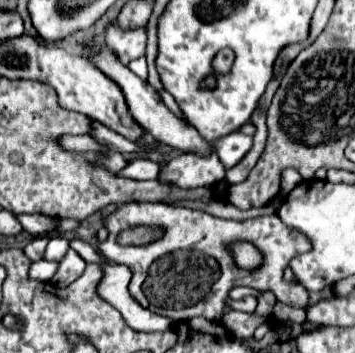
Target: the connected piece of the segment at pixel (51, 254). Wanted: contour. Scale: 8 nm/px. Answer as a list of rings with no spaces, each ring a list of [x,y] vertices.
[[[54,236],[54,240],[48,242],[46,252],[44,252],[44,260],[50,262],[60,262],[64,258],[64,254],[68,252],[68,240],[62,236]]]

